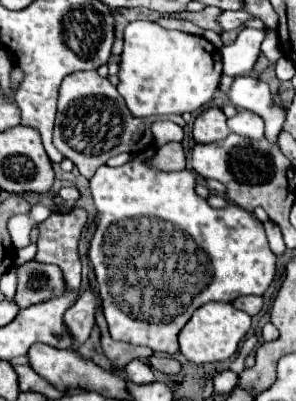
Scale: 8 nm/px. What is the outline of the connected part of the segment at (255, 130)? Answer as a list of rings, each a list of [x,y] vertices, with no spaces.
[[[238,111],[232,119],[228,119],[228,127],[232,133],[248,137],[248,139],[262,139],[264,137],[264,123],[260,115],[250,111]]]

